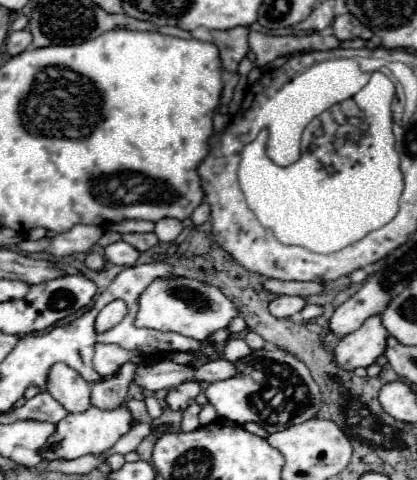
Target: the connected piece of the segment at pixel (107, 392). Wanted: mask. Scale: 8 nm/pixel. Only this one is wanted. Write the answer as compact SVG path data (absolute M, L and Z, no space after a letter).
M112 375L106 381L94 383L92 385L92 405L102 411L118 409L126 403L128 387L130 387L128 375Z

